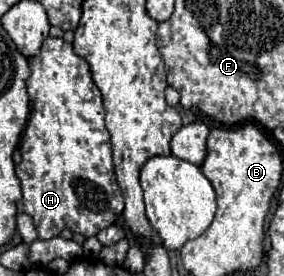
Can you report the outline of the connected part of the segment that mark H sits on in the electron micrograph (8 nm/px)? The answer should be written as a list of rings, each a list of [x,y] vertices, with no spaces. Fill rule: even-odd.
[[[48,37],[42,43],[40,53],[30,57],[28,61],[32,73],[26,79],[26,89],[32,113],[20,143],[22,161],[16,167],[16,175],[22,187],[22,201],[18,203],[18,213],[26,213],[32,217],[38,231],[38,239],[44,241],[58,237],[62,229],[82,233],[84,237],[94,237],[98,235],[98,231],[114,225],[124,211],[124,195],[114,177],[110,133],[104,125],[102,95],[92,81],[88,63],[78,57],[74,53],[74,47],[64,39]]]

